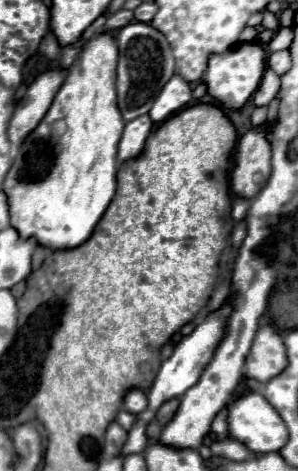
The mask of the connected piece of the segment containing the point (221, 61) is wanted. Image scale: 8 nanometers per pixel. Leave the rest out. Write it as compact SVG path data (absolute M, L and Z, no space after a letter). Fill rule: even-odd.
M240 43L224 55L212 55L208 71L202 81L208 85L208 93L226 109L240 109L252 93L258 89L266 69L266 51L258 43Z

